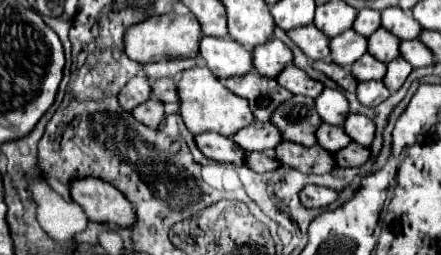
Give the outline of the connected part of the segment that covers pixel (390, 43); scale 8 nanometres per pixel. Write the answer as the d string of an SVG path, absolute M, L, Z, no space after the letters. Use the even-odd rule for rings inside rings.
M378 28L368 38L368 54L372 54L376 60L382 60L384 64L398 58L398 44L400 40L390 36L384 28Z

